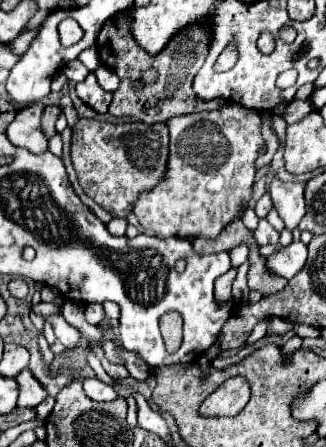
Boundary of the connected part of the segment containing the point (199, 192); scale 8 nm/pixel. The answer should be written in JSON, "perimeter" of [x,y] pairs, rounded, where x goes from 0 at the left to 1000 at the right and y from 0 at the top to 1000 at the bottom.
{"perimeter":[[[693,228],[656,251],[607,251],[577,260],[540,260],[515,273],[521,291],[521,358],[503,403],[466,425],[423,443],[411,479],[429,506],[454,519],[472,519],[491,532],[552,528],[552,532],[663,532],[675,515],[712,497],[712,488],[742,479],[742,461],[761,456],[773,438],[773,407],[785,389],[785,353],[816,327],[798,282],[798,255],[779,246],[748,246],[712,228]]]}

